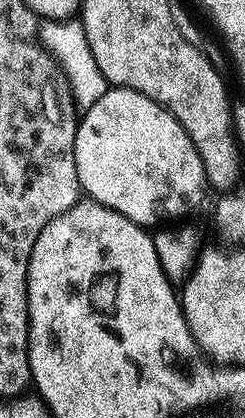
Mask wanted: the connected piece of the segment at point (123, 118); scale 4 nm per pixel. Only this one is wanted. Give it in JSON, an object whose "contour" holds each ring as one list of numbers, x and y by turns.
{"contour":[[119,87,108,88,108,91,82,114,76,131,75,163,76,173,79,175,82,190,88,195,90,200,97,201,101,205,119,211,120,214,123,214,125,217,131,219,132,222,142,227,150,227,149,225,159,222,163,216,177,217,189,212,202,201,205,195,205,189,207,190,208,186,206,173,203,171,202,159,199,157,199,153,196,151,191,137,187,135,182,125,161,105,133,89]]}

